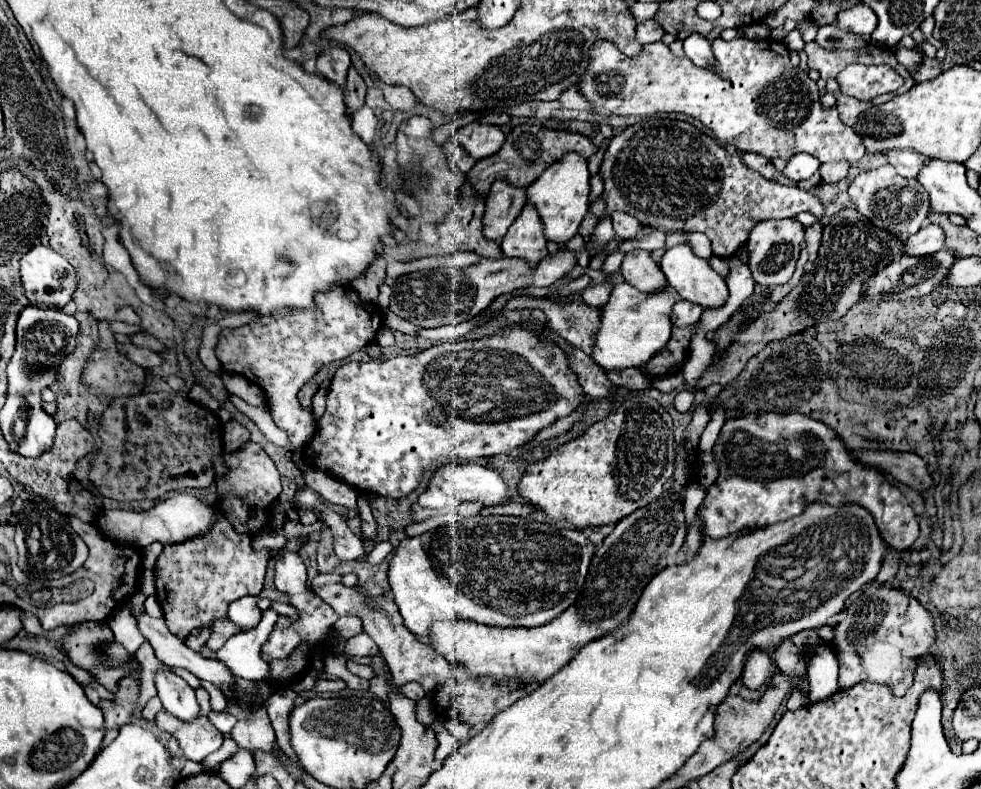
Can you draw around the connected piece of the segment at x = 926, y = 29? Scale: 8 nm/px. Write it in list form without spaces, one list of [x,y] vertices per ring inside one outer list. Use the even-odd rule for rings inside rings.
[[[930,16],[920,24],[919,29],[926,36],[927,41],[938,50],[941,47],[943,47],[943,45],[938,40],[935,40],[935,38],[932,35],[934,26],[935,26],[935,20],[932,16]]]

